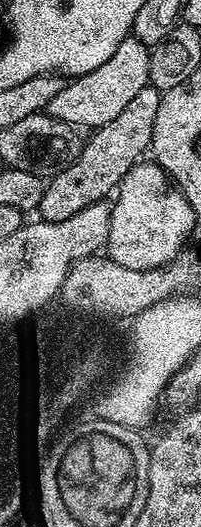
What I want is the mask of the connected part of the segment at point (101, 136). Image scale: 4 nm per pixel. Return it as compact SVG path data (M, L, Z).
M149 85L106 125L95 128L92 135L81 146L80 156L67 167L57 171L47 180L42 201L38 208L38 215L45 223L61 223L74 213L86 209L90 205L107 200L115 192L124 179L126 173L135 163L141 162L140 155L149 150L154 133L154 117L158 113L161 92Z

